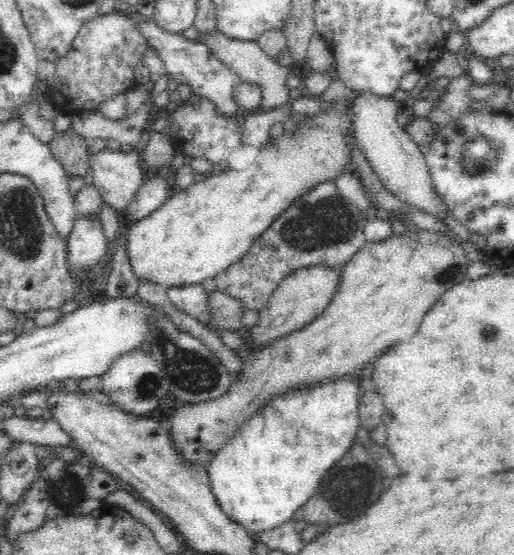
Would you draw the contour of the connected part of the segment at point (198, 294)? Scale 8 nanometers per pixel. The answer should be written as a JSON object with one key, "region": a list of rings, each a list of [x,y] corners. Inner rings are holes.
{"region":[[[201,284],[171,286],[166,290],[167,297],[177,309],[199,319],[206,326],[207,294]]]}

